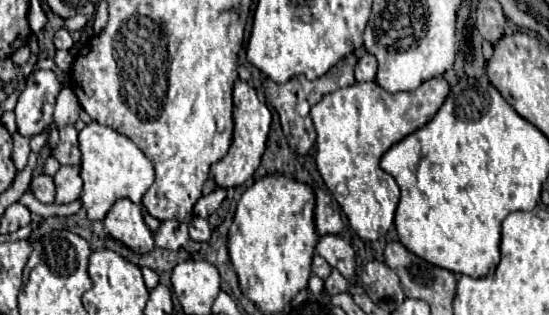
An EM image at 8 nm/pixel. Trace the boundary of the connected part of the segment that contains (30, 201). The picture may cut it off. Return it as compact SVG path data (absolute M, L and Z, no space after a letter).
M25 192L19 200L26 206L32 215L47 218L51 216L67 217L76 214L82 207L79 200L76 200L68 205L59 205L56 203L42 204L40 203L31 192Z

